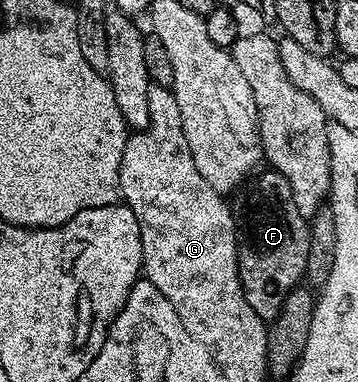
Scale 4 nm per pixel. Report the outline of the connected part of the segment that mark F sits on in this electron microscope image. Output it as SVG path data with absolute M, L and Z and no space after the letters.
M267 168L234 191L233 213L239 243L239 279L249 308L265 320L274 320L289 292L304 281L309 260L308 219L293 204L293 188L281 172Z

